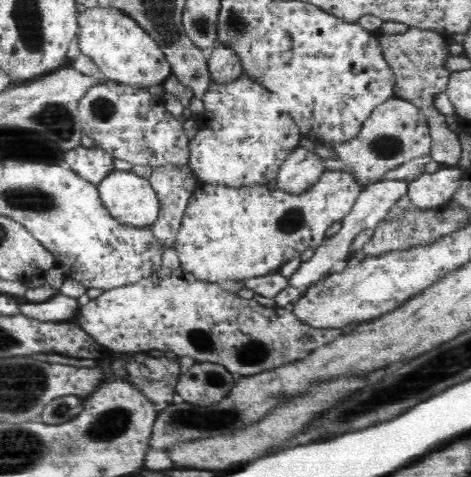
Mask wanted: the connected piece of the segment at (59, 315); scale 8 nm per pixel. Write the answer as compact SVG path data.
M56 294L56 298L21 304L19 314L40 322L62 322L76 316L78 308L80 306L78 306L77 298Z

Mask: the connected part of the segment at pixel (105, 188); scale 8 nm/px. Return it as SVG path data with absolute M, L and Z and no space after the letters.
M115 169L97 186L102 203L118 221L135 227L150 227L157 222L161 210L160 200L149 179L137 175L134 171Z

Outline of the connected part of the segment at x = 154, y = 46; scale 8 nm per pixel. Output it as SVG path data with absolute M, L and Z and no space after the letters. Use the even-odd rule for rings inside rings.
M96 7L78 14L77 42L80 53L92 58L101 77L120 84L146 88L162 85L172 75L165 52L148 31L120 9Z

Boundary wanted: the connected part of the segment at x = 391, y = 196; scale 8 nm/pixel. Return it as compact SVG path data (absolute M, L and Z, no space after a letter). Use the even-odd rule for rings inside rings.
M404 179L378 180L378 182L366 186L365 190L362 190L362 194L358 196L357 202L354 202L353 210L350 210L350 213L346 214L345 218L342 218L340 224L329 233L322 244L314 249L313 256L308 261L304 261L300 264L296 272L288 278L288 285L294 286L294 288L298 288L304 292L308 290L312 284L318 282L320 278L332 274L332 272L334 272L332 268L334 268L336 264L348 262L352 257L353 240L356 234L360 234L360 232L366 229L375 229L379 222L387 220L390 208L392 208L402 196L406 196L408 193L408 184L408 180Z

